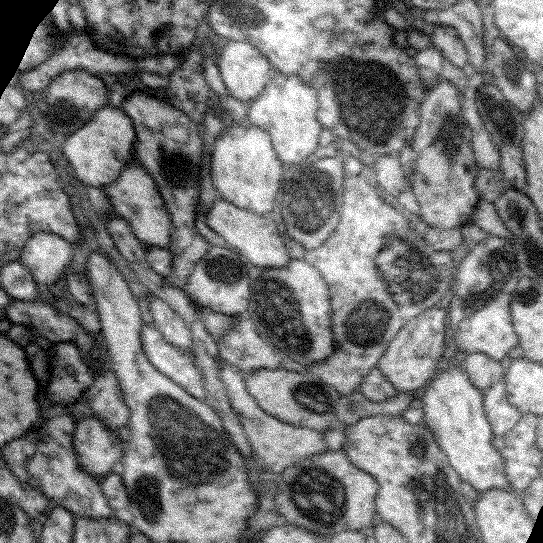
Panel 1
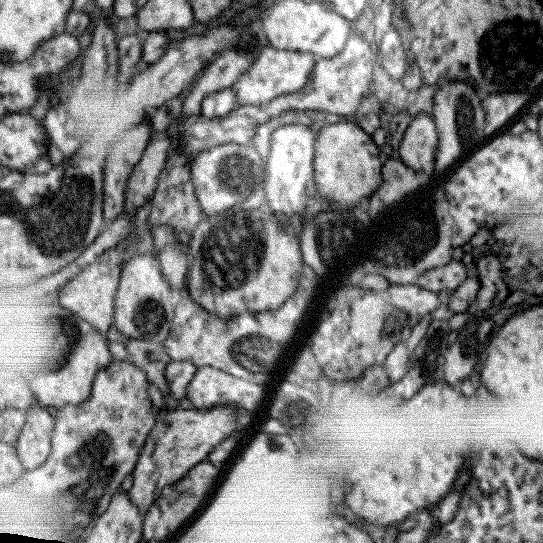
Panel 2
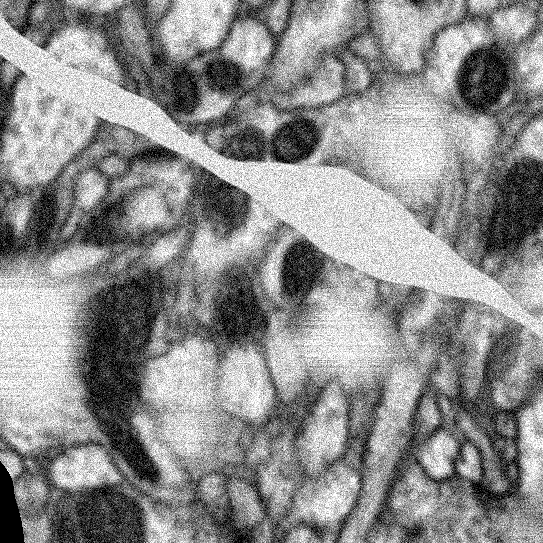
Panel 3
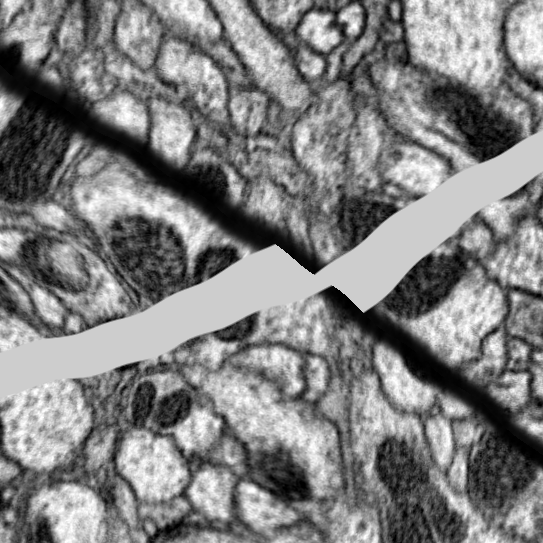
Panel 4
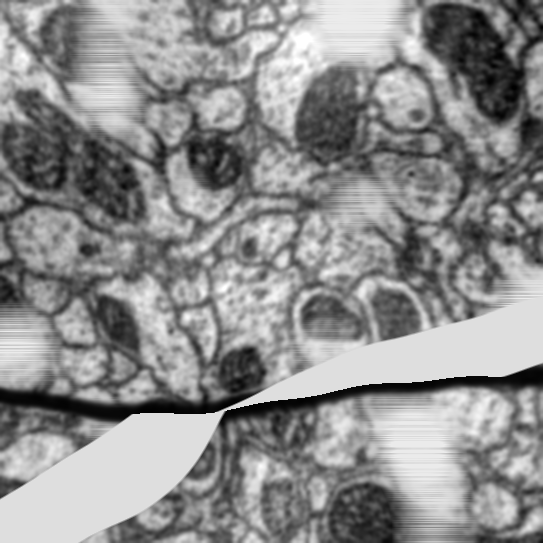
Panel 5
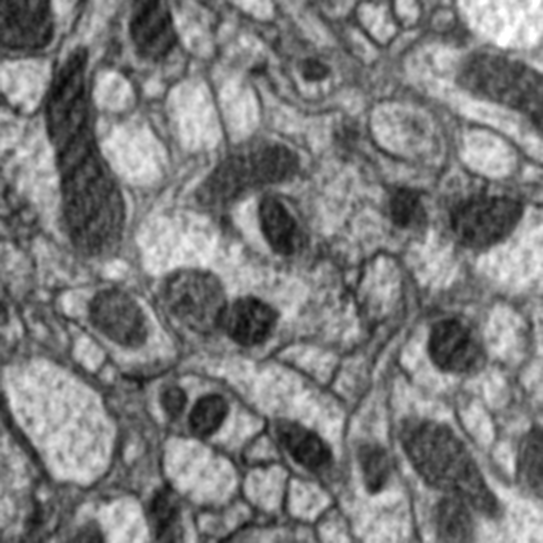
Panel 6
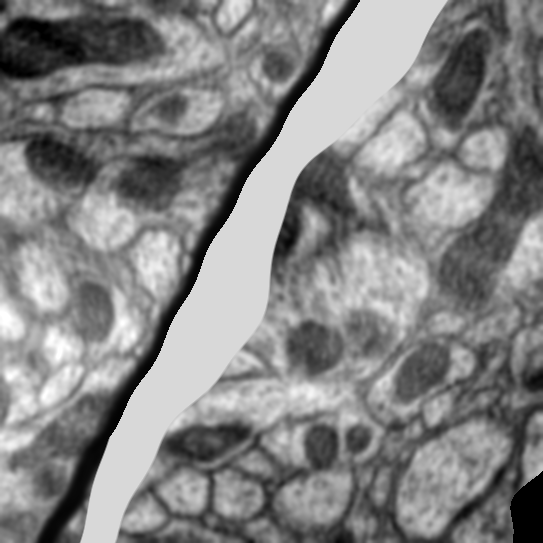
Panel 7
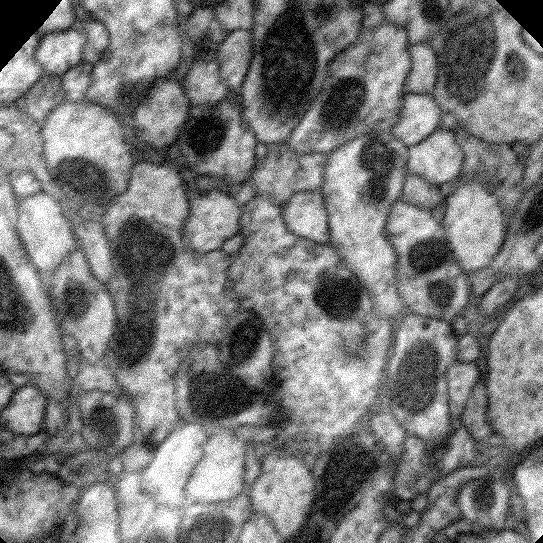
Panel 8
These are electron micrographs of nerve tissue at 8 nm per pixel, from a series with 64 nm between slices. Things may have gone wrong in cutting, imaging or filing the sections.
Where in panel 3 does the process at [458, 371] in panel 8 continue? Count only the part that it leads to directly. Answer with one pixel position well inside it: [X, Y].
[91, 186]

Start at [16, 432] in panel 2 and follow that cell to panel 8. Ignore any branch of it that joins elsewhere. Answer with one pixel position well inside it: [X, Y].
[206, 33]

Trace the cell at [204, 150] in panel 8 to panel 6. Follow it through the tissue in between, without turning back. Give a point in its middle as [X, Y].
[442, 350]

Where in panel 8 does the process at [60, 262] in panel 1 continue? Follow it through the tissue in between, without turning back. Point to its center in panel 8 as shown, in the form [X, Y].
[23, 417]

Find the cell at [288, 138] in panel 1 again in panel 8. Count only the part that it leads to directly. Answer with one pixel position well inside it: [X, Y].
[285, 489]

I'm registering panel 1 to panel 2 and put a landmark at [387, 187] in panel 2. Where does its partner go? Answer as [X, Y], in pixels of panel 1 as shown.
[269, 129]

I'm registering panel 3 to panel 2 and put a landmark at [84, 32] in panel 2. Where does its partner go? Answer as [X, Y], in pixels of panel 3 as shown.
[495, 417]

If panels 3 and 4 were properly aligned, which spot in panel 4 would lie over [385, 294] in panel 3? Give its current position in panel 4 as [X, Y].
[286, 197]

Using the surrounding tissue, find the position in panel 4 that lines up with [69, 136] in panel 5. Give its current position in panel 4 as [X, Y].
[429, 494]

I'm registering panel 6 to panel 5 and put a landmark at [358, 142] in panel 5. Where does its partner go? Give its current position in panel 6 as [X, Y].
[451, 191]

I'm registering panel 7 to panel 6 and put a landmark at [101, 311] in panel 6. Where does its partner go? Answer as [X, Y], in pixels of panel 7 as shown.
[439, 368]

